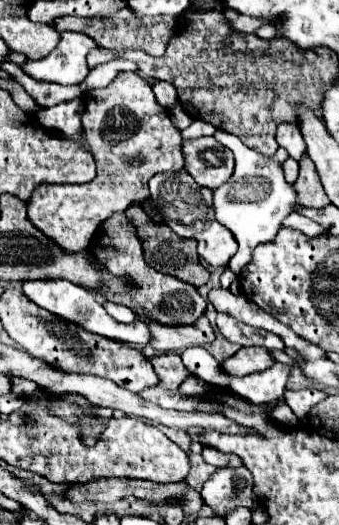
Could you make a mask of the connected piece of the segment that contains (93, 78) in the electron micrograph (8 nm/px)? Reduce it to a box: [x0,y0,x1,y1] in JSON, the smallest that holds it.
[79,59,138,94]

